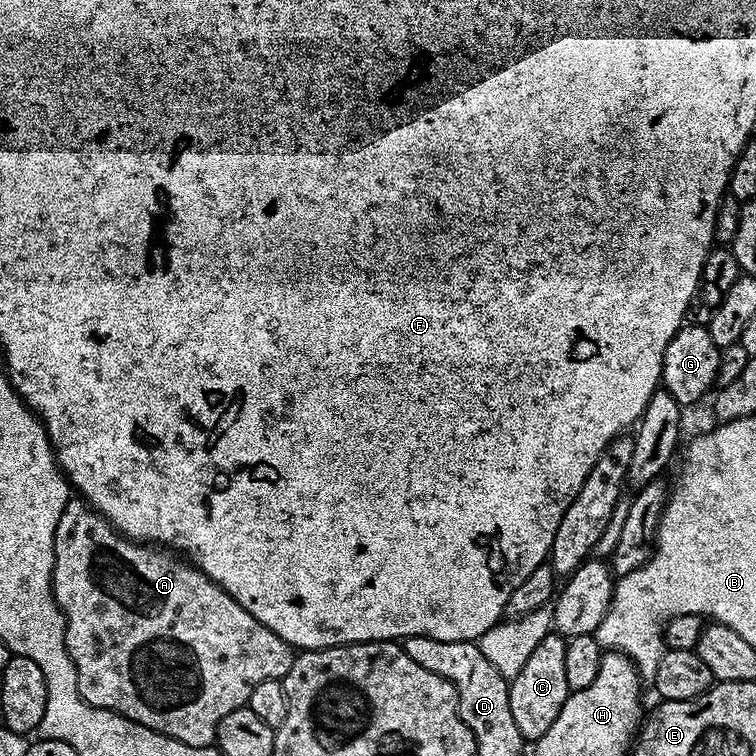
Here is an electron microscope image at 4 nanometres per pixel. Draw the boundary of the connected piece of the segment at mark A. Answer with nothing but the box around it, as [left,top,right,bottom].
[52,498,294,748]

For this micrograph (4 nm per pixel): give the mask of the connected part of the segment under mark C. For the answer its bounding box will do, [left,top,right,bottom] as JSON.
[508,634,569,742]

